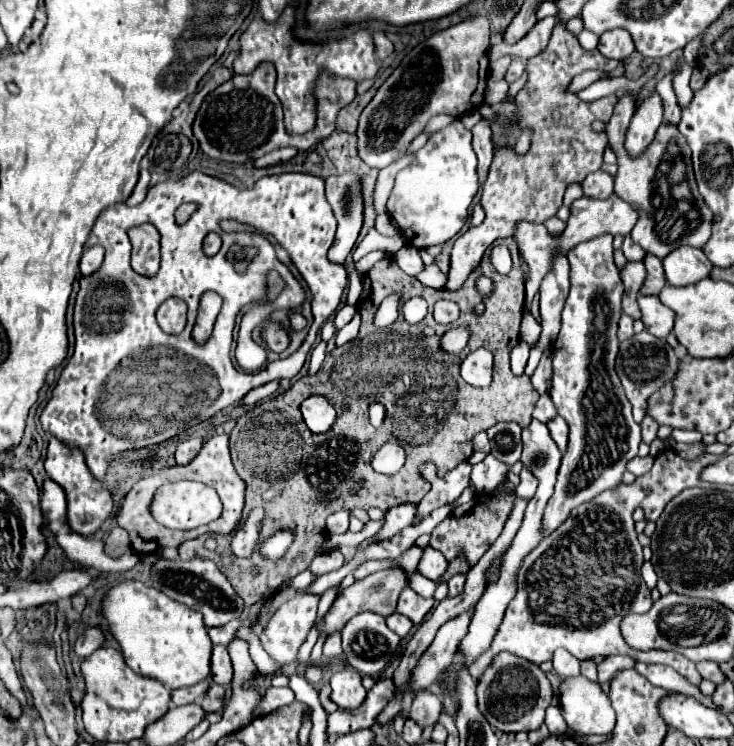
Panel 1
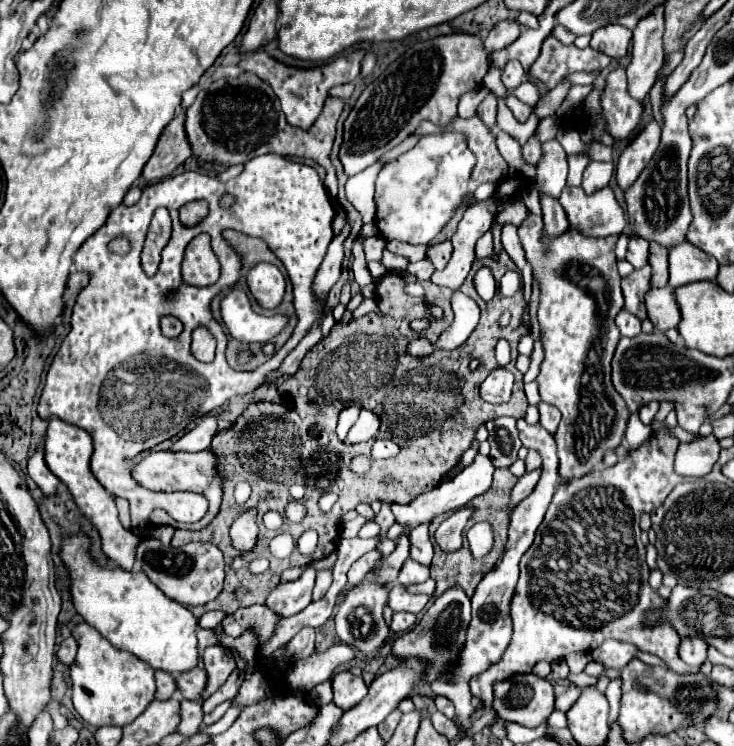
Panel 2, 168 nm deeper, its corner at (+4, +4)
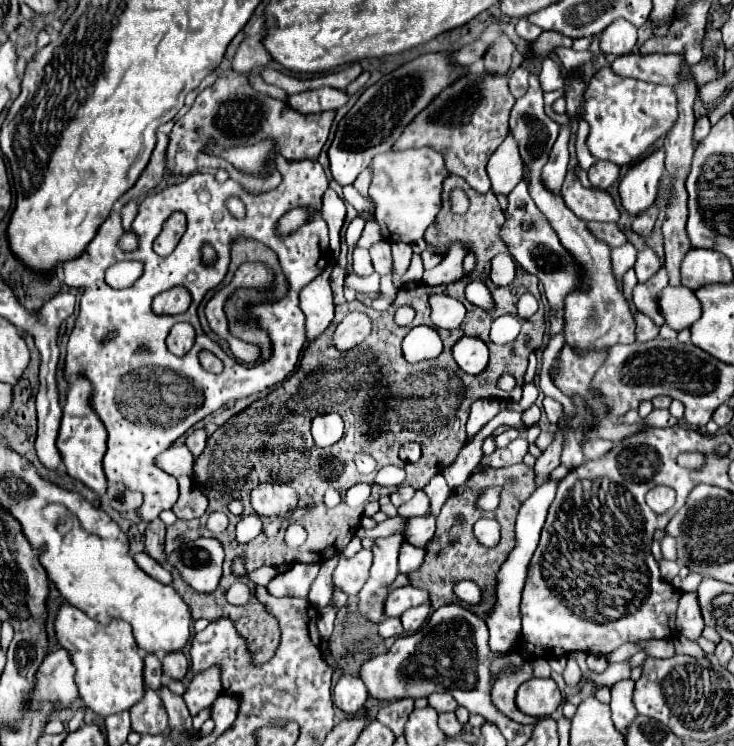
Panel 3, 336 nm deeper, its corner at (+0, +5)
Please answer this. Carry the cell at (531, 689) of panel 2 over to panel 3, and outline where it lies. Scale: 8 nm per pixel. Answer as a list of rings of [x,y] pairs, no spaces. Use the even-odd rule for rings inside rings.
[[[528,679],[528,683],[520,685],[516,691],[516,705],[522,713],[530,717],[548,717],[562,703],[562,695],[558,685],[552,679]]]

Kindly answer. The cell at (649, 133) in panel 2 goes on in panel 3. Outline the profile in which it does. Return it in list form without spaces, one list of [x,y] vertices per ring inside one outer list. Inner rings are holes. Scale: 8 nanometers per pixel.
[[[656,149],[648,157],[628,167],[620,179],[622,205],[630,215],[638,215],[648,209],[658,193],[658,181],[664,171],[664,149]]]

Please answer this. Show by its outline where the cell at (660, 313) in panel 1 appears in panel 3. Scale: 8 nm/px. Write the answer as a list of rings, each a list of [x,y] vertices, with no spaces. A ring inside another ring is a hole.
[[[680,285],[680,287],[664,287],[658,295],[660,313],[666,319],[666,325],[680,331],[690,327],[694,321],[700,319],[702,305],[696,299],[694,291]]]

